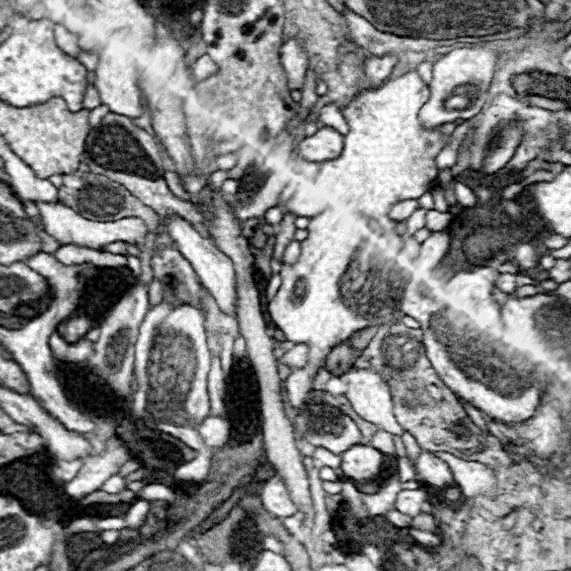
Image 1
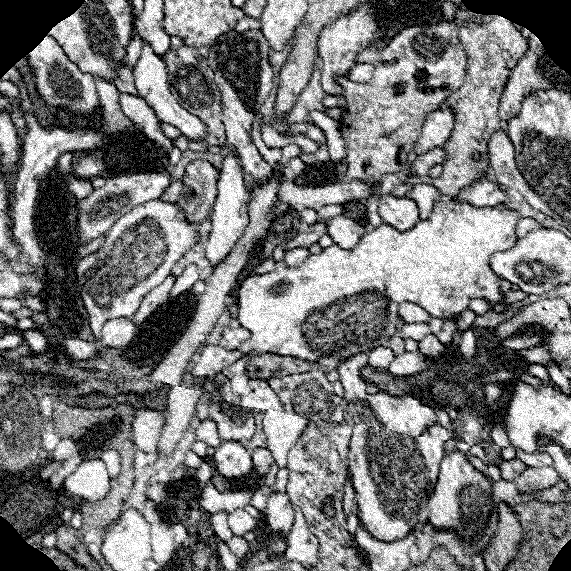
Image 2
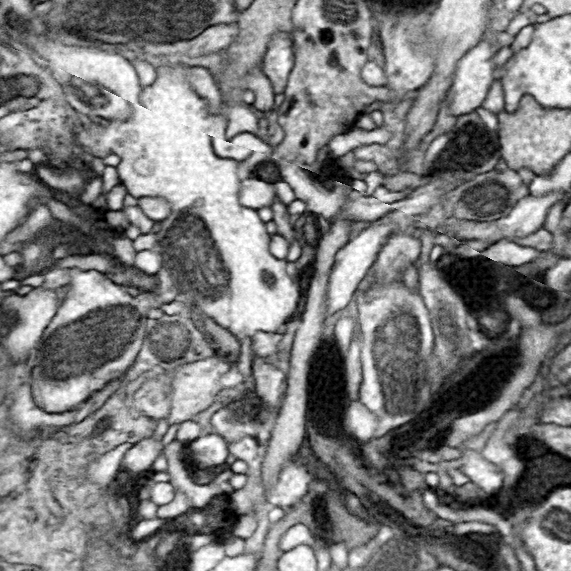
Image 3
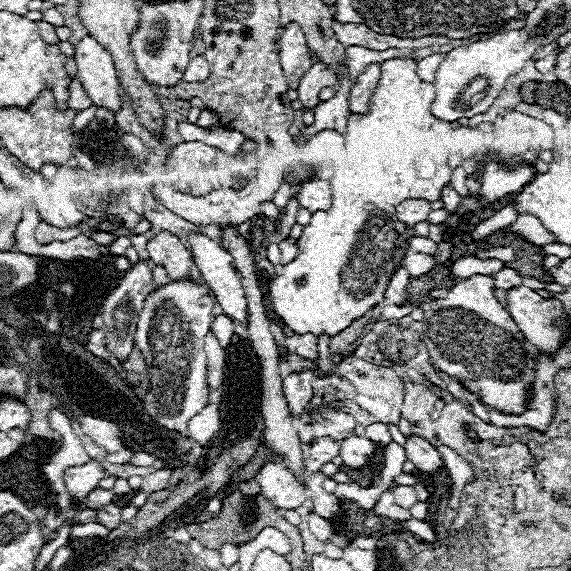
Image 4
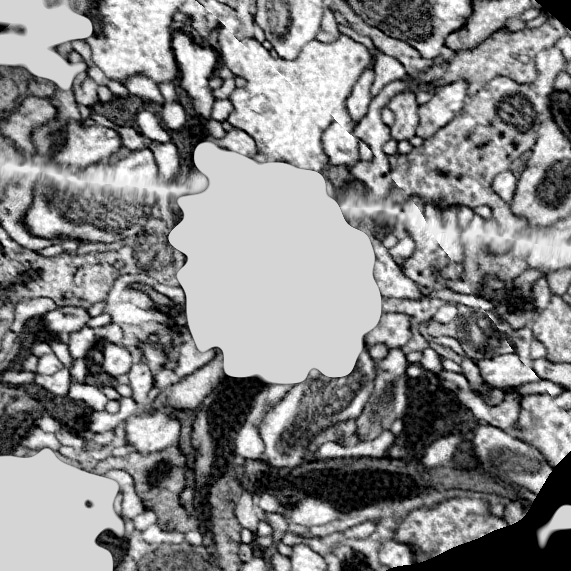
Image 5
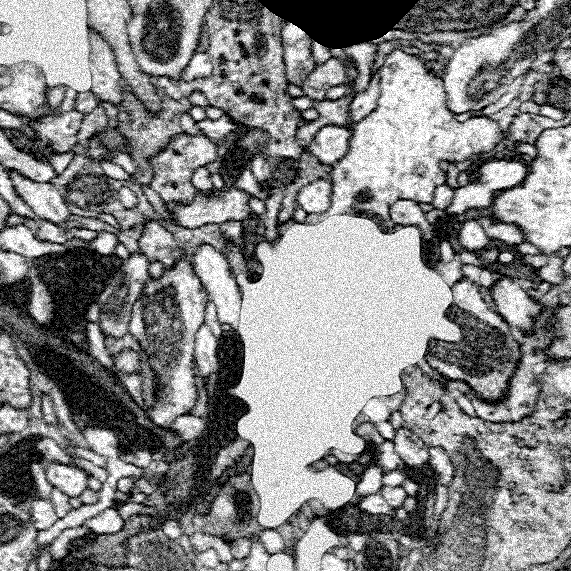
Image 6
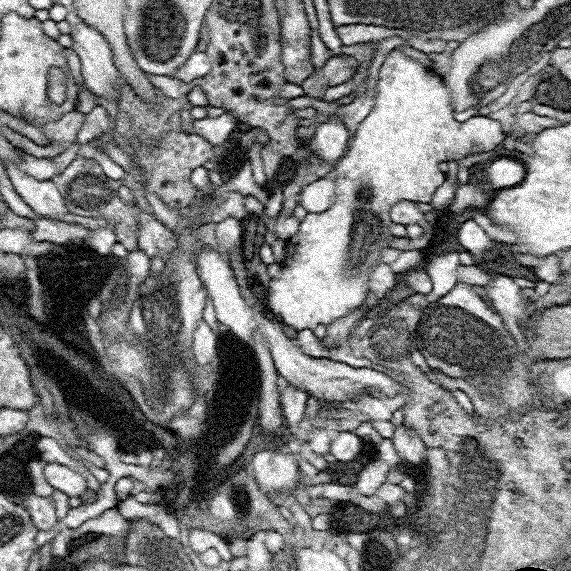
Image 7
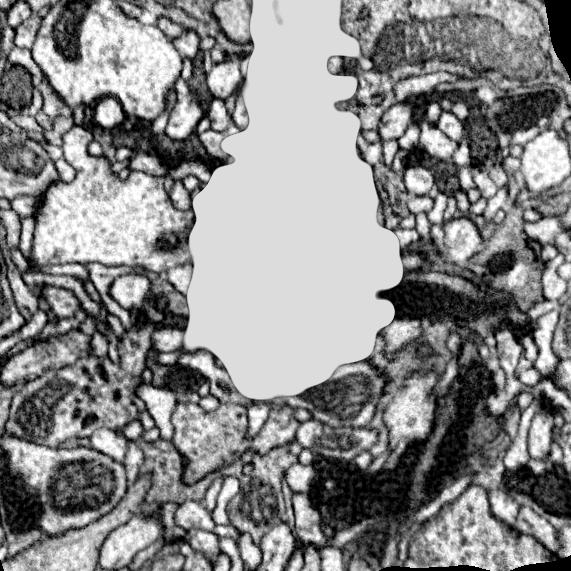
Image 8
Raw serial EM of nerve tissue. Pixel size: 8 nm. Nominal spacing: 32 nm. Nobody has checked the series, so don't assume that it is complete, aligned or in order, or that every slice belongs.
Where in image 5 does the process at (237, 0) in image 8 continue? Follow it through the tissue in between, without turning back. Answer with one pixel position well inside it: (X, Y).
(31, 110)

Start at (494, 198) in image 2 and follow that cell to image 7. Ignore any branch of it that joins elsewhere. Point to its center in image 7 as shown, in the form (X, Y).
(355, 112)

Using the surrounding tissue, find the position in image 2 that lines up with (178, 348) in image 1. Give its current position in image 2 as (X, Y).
(150, 249)

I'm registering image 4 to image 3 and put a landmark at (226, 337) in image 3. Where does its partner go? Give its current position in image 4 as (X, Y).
(342, 340)

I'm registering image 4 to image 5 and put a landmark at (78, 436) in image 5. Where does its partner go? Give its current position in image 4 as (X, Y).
(334, 531)

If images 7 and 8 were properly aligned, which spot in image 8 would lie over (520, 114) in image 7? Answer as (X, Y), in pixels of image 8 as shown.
(49, 117)

